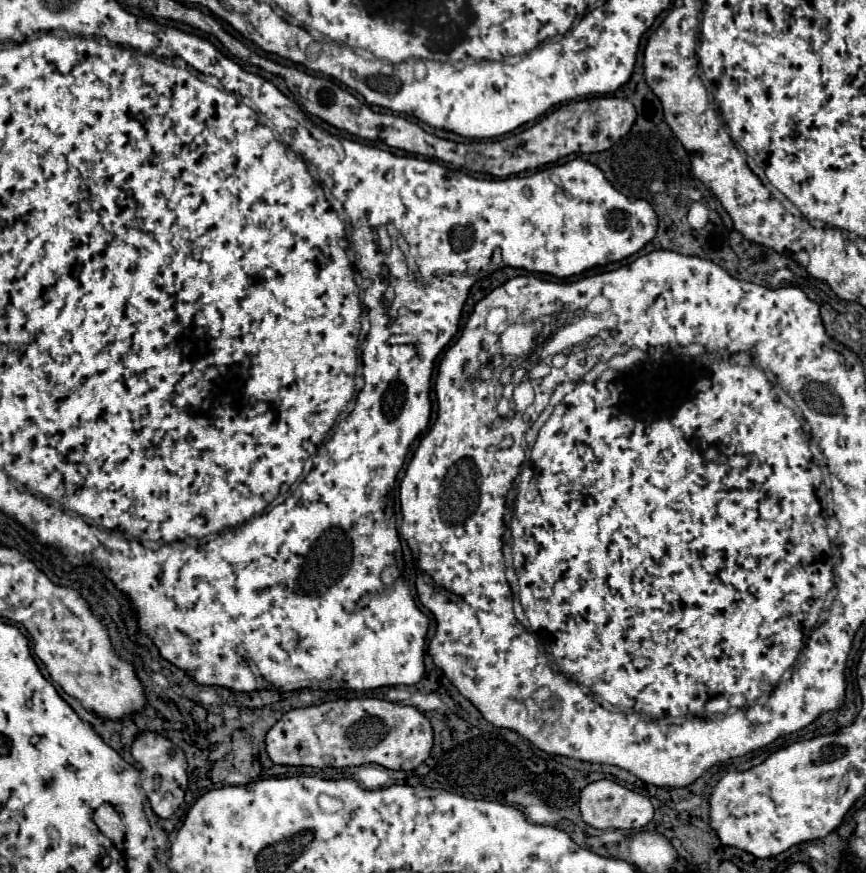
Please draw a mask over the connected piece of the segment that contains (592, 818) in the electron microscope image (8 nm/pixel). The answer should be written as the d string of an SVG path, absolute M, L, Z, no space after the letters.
M602 779L602 781L594 781L594 783L586 785L580 793L578 805L580 805L580 813L582 813L584 823L594 829L626 829L626 831L628 829L642 829L654 817L654 807L648 797L634 793L634 791L630 791L610 779Z

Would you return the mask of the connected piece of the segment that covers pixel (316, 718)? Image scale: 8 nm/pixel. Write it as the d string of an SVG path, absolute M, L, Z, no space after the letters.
M364 697L338 699L284 713L266 733L266 753L276 765L356 767L376 763L386 769L412 771L428 759L432 725L412 705Z

